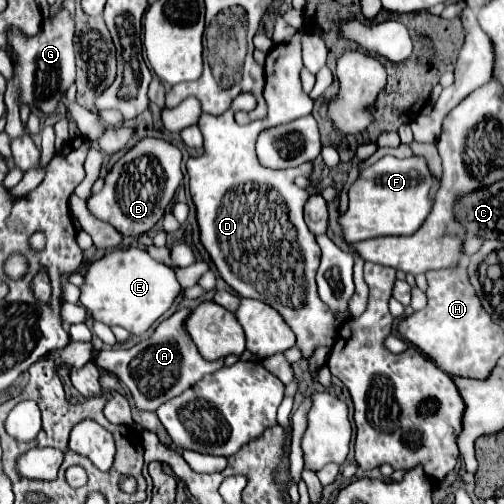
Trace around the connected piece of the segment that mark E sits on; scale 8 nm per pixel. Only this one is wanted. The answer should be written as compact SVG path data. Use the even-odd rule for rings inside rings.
M127 247L127 249L113 249L113 251L105 253L101 259L91 261L91 265L87 267L87 273L85 273L85 283L81 285L79 303L91 313L93 319L97 319L97 321L101 321L101 323L105 323L109 327L119 325L119 327L127 329L131 335L141 335L159 317L163 317L169 311L169 307L173 305L179 291L181 291L181 287L179 287L171 267L155 261L145 249Z

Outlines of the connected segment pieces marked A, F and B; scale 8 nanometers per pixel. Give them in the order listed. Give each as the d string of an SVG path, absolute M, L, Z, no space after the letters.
M181 307L171 317L161 321L147 341L141 341L131 349L107 349L95 355L95 365L119 377L119 381L129 389L137 409L157 411L159 405L187 391L203 375L215 373L217 369L223 367L223 359L205 361L197 351L197 345L185 331L185 319L189 315L191 315L191 307Z
M381 157L373 165L365 167L357 181L349 185L349 207L337 217L341 225L341 237L349 243L357 243L379 235L413 235L431 211L431 185L433 175L423 157Z
M143 137L113 165L113 169L105 175L103 189L93 195L87 205L97 219L113 225L125 237L141 235L163 217L181 179L181 151L169 141Z

